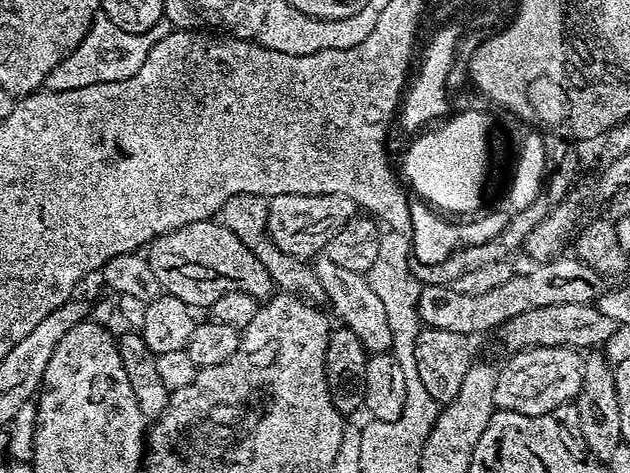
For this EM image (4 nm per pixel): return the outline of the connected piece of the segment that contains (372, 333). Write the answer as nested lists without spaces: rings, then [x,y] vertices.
[[[325,255],[314,262],[313,270],[319,284],[319,293],[327,296],[332,309],[330,312],[335,312],[339,316],[340,323],[347,328],[344,330],[354,337],[368,354],[387,353],[392,344],[391,331],[387,327],[383,307],[377,295],[371,290],[368,278],[361,273],[345,271],[345,267],[337,267],[337,263],[333,263]]]

